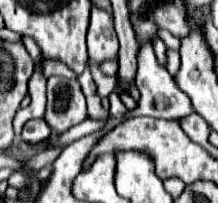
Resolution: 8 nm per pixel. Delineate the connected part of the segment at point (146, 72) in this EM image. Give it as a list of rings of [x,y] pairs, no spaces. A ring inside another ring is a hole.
[[[142,42],[138,50],[138,74],[136,74],[136,88],[140,90],[138,108],[130,112],[130,116],[152,116],[152,118],[166,118],[166,120],[178,120],[182,116],[188,116],[192,112],[192,102],[178,90],[172,76],[162,68],[156,60],[156,54],[152,50],[150,42]]]

